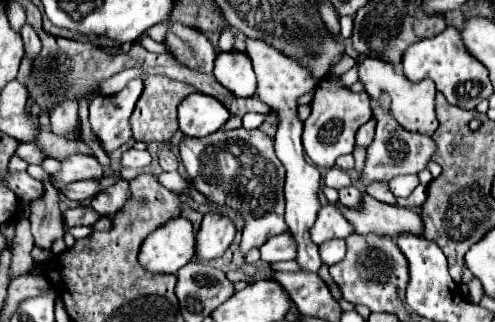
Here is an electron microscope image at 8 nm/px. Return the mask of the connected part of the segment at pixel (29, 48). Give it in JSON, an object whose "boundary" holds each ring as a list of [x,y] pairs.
{"boundary":[[[28,23],[24,25],[24,29],[22,29],[20,35],[22,35],[22,41],[24,41],[24,49],[26,49],[26,55],[24,57],[28,57],[30,61],[36,59],[36,55],[40,53],[40,47],[42,47],[38,35],[34,33],[34,29]]]}

